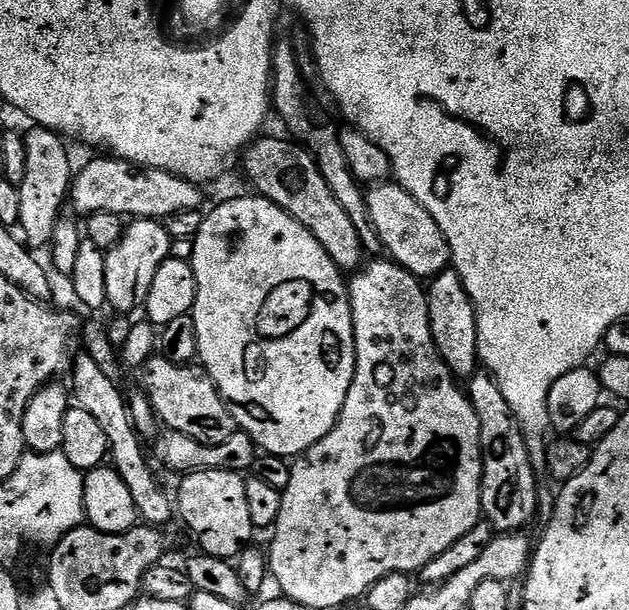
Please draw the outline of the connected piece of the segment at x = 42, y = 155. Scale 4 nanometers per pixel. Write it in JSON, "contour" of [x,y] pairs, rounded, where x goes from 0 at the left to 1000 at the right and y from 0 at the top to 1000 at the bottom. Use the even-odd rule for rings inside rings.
{"contour":[[[52,207],[48,211],[48,216],[41,215],[38,218],[40,244],[43,246],[43,285],[30,305],[33,310],[33,336],[30,338],[33,366],[30,374],[32,379],[40,379],[40,387],[37,385],[38,398],[48,408],[60,410],[59,407],[68,405],[70,400],[73,405],[84,392],[91,357],[100,348],[97,333],[105,333],[113,307],[113,280],[110,282],[110,249],[103,244],[105,231],[78,210]]]}

